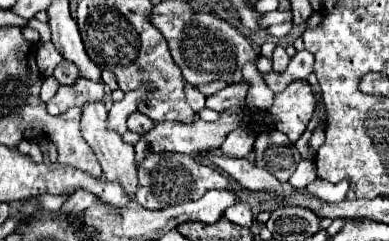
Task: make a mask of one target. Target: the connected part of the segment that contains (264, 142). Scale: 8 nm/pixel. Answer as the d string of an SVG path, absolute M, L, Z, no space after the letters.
M278 129L260 133L254 143L254 153L258 167L270 171L282 183L292 177L296 165L302 161L294 143Z

